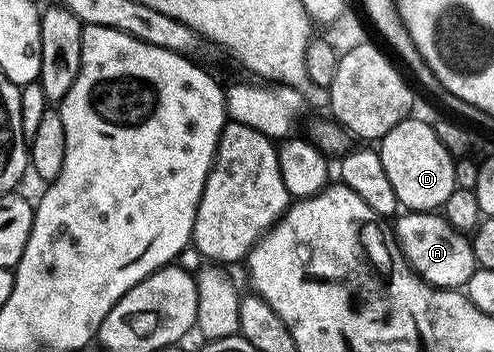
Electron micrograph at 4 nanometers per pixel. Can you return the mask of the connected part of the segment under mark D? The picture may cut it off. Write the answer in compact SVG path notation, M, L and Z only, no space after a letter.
M409 117L394 125L394 129L379 140L378 154L386 177L390 177L390 185L394 185L394 193L398 193L401 208L412 213L432 213L443 208L457 189L454 156L438 141L431 122L423 123L416 118Z

